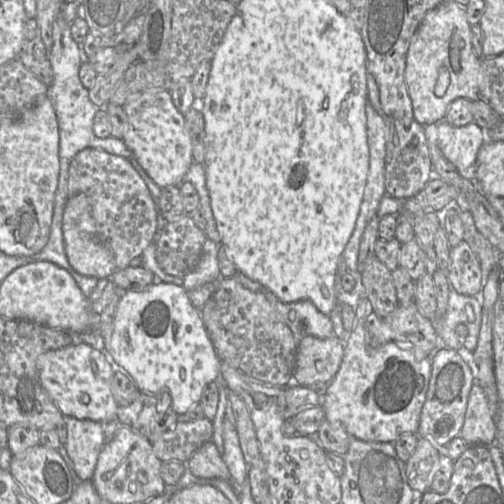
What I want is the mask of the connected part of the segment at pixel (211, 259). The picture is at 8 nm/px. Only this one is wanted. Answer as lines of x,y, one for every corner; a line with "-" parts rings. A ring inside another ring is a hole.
206,239
202,244
199,260
195,268
182,277
182,287
186,291
196,289
204,284
217,282
220,276
218,252
221,243

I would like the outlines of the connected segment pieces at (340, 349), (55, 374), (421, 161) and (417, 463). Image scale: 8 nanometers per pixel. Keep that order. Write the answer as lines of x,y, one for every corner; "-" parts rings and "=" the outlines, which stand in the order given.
307,336
297,346
293,383
324,390
338,372
344,356
344,343
336,336
=
86,344
51,350
37,359
40,382
61,413
101,424
118,419
119,406
111,391
115,366
103,350
=
382,113
389,128
385,156
386,195
406,201
417,195
433,177
427,135
424,127
415,120
405,125
=
419,437
413,454
407,462
404,462
408,484
414,491
425,493
430,490
440,456
437,447
426,438

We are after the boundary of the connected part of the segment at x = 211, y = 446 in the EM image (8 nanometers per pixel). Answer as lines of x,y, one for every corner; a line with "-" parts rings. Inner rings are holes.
212,441
198,448
186,463
187,468
198,478
220,478
230,481
230,472
222,458
222,453

